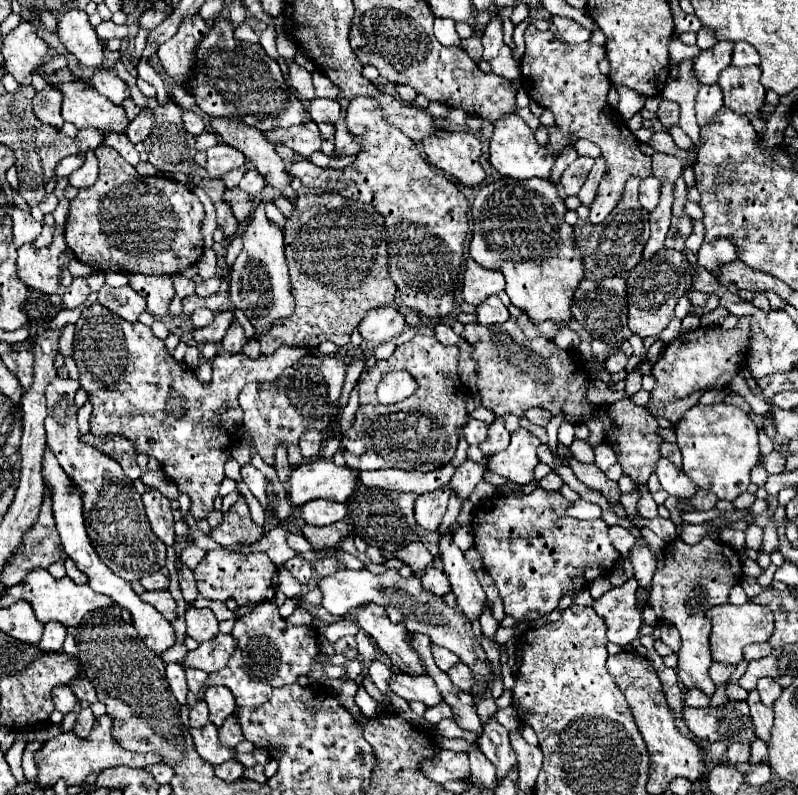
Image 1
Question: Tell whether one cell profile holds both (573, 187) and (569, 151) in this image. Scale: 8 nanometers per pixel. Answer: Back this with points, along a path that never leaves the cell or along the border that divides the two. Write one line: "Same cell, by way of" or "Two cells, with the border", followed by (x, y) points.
Two cells, with the border (559, 183), (562, 174), (566, 171), (566, 168), (570, 164), (572, 164), (574, 160), (577, 160), (577, 157), (579, 156)

